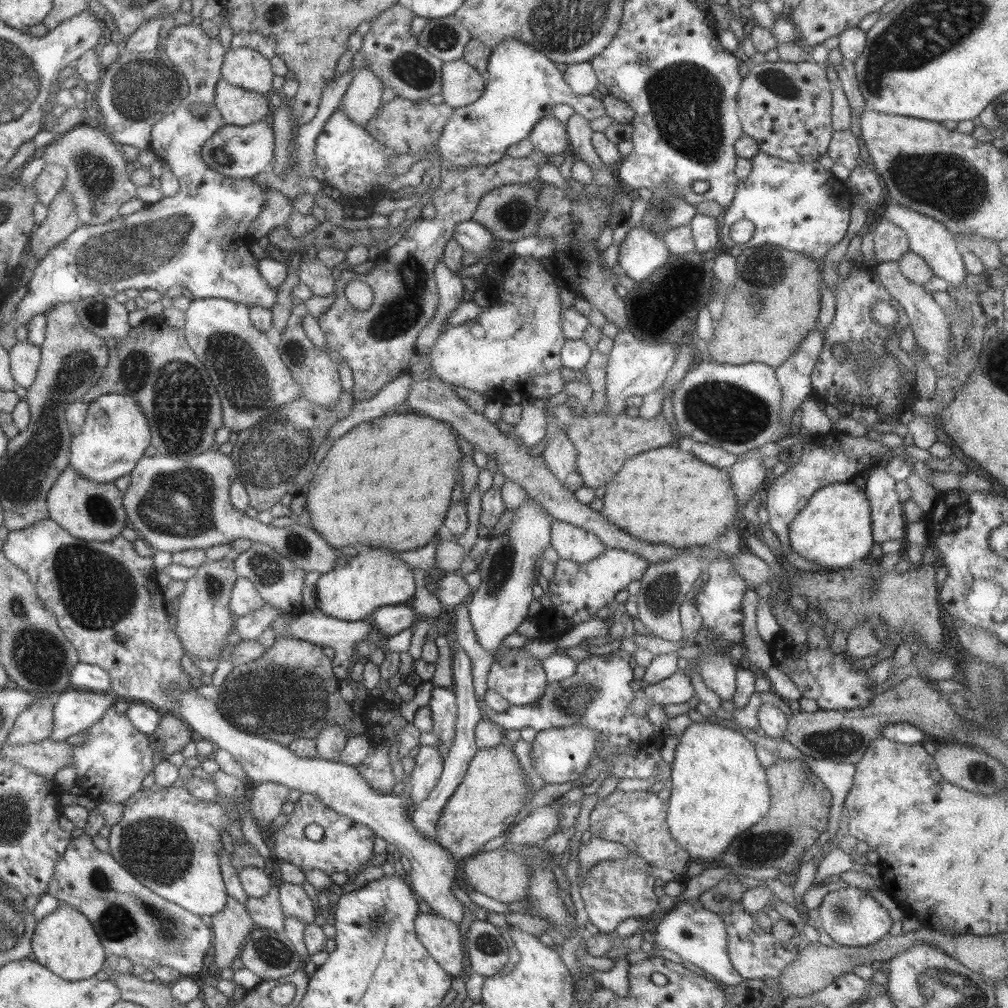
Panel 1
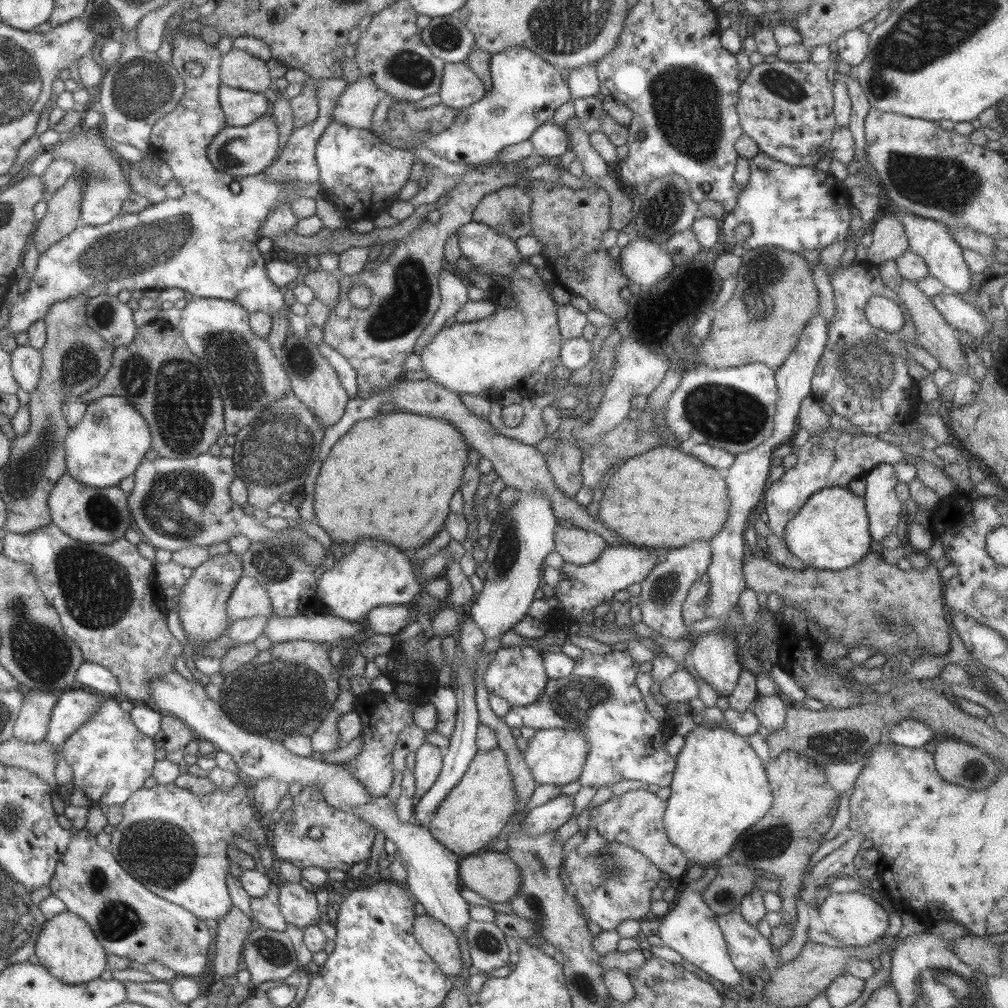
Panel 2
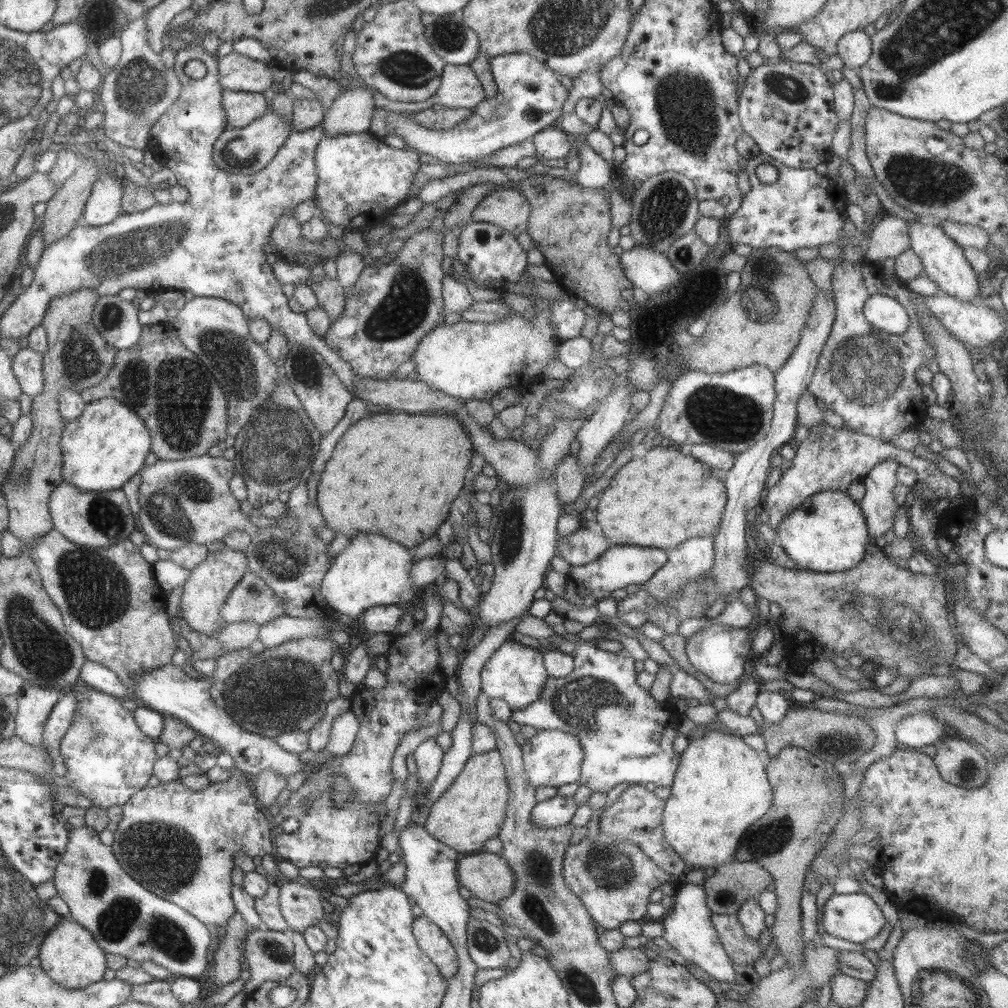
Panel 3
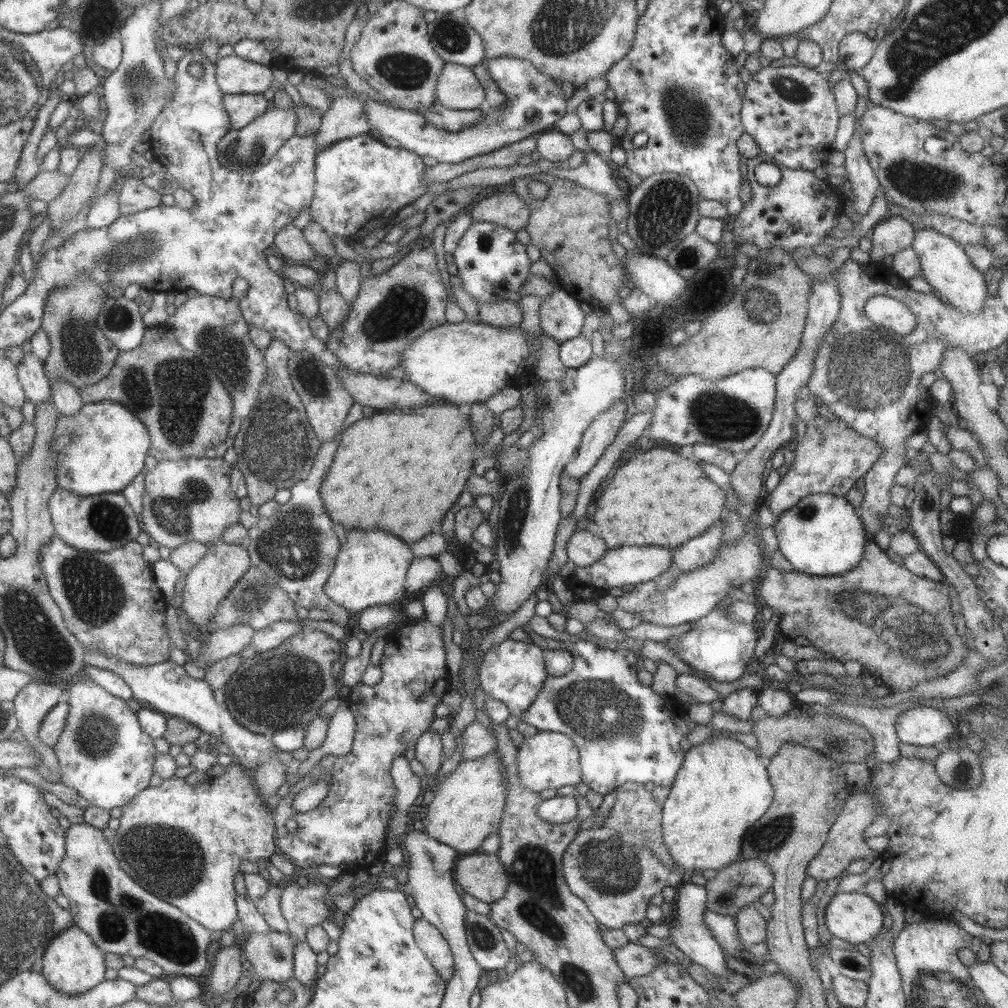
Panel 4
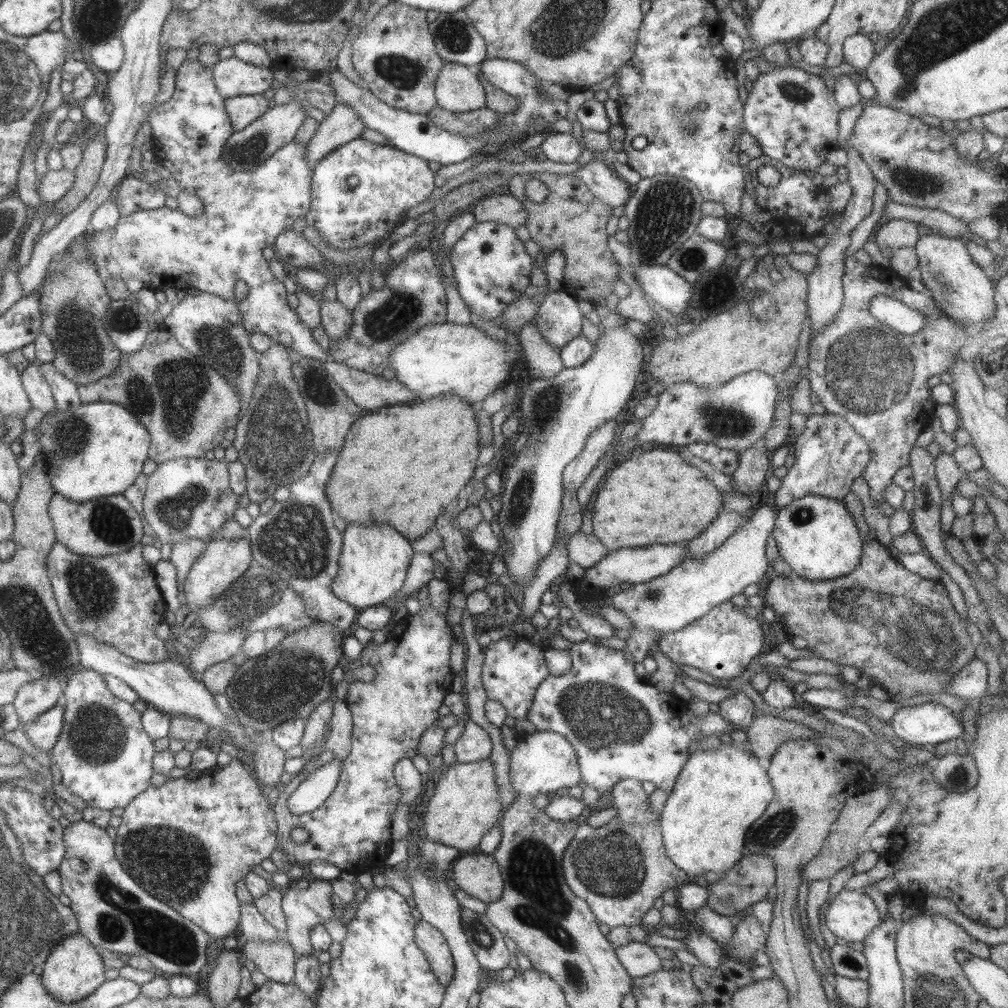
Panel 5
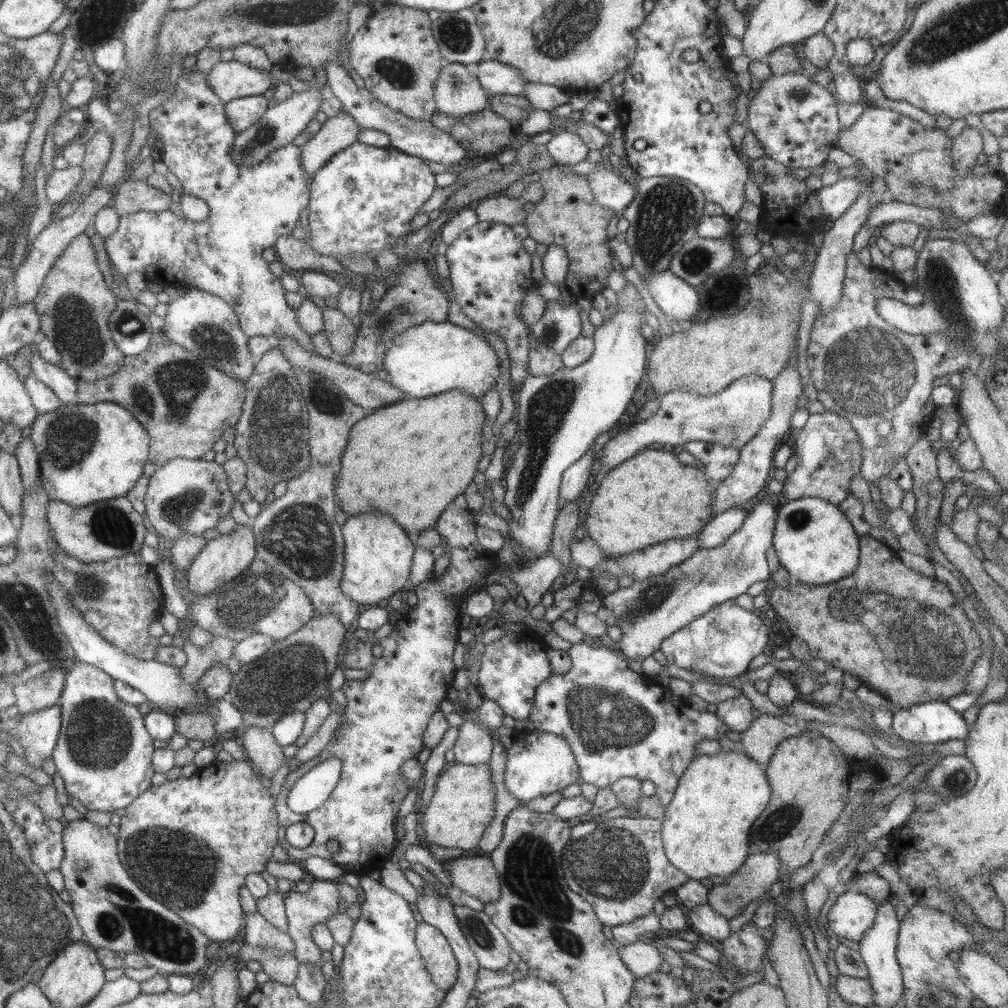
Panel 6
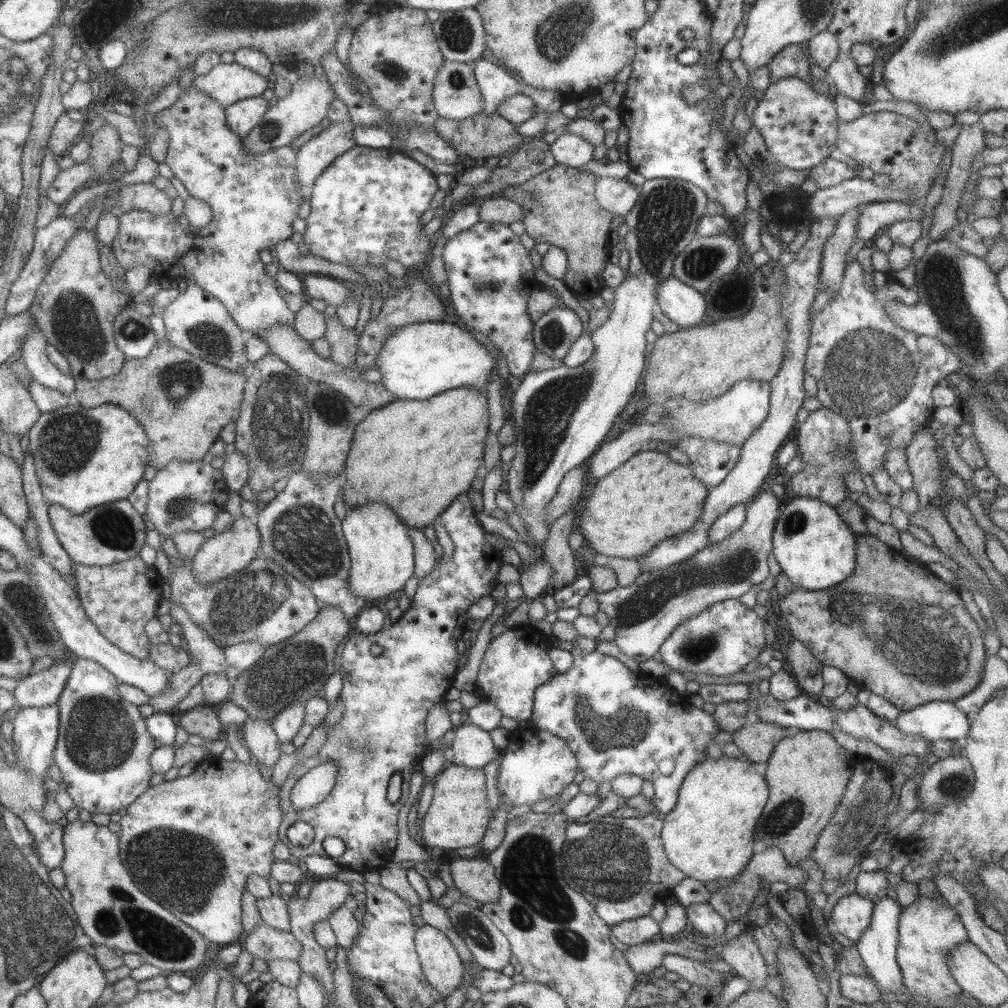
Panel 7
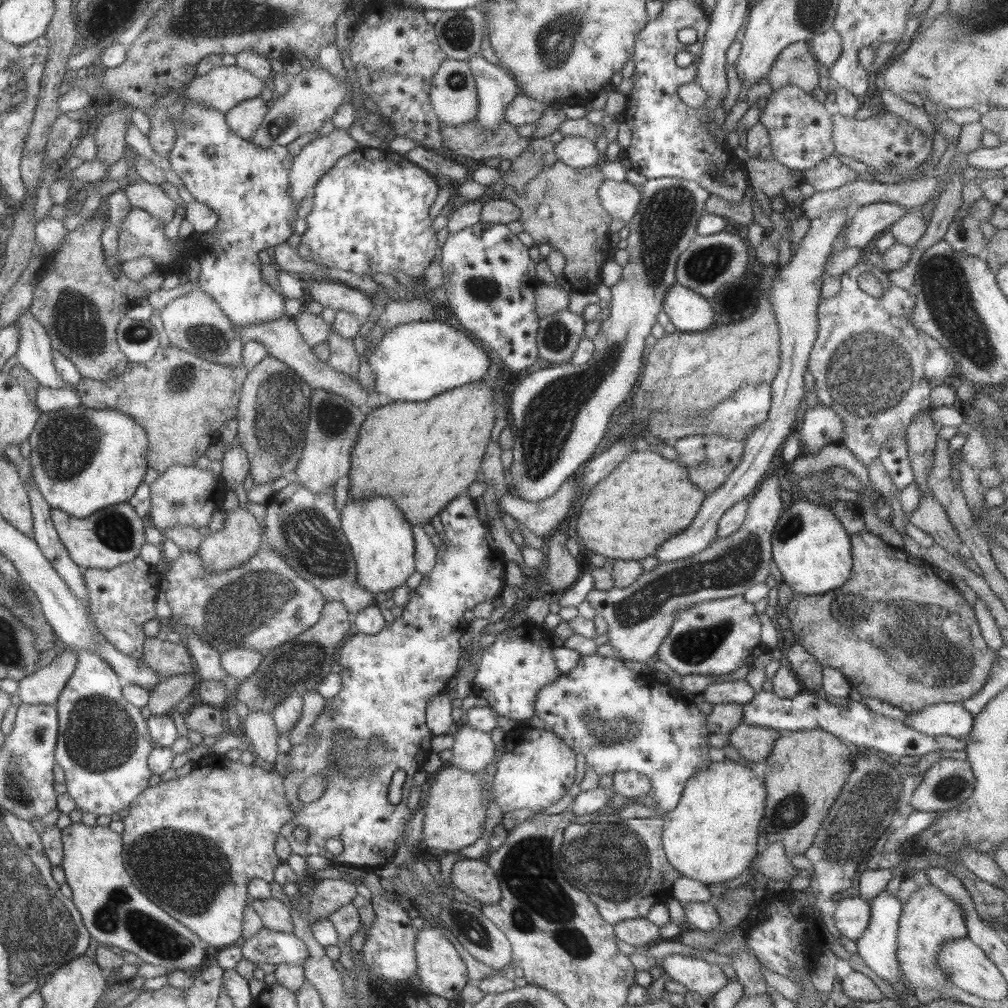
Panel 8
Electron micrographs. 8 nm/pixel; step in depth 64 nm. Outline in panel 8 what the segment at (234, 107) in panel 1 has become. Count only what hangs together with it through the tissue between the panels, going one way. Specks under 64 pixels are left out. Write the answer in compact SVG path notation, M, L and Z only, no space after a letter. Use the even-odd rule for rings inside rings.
M261 97L245 99L235 104L231 110L225 111L224 119L229 130L249 141L261 124L267 109L267 103Z

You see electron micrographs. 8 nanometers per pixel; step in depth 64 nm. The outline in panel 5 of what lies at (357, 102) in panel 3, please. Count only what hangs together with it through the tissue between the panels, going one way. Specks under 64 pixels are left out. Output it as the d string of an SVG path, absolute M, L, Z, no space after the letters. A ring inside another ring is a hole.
M337 101L333 110L324 116L313 136L306 142L305 160L309 169L312 170L319 163L321 156L357 138L363 129L365 126L353 108Z

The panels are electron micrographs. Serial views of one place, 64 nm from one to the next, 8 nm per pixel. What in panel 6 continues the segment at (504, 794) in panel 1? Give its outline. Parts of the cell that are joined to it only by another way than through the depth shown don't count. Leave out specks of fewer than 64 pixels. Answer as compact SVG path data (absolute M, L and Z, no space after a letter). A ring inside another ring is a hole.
M448 764L440 771L431 800L421 818L424 843L461 851L476 847L495 814L494 796L488 764Z

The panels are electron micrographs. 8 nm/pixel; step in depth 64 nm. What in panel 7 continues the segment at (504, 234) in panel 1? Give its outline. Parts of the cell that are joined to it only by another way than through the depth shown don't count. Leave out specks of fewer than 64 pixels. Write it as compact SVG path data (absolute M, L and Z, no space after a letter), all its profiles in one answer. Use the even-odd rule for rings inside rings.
M503 196L487 197L478 202L479 221L488 223L511 224L523 218L521 206Z

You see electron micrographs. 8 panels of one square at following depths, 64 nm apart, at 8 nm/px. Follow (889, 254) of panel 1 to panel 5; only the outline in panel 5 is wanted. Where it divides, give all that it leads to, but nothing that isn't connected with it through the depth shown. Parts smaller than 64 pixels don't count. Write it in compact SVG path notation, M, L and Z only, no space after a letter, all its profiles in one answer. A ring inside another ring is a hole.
M895 218L889 221L882 221L875 234L875 241L879 250L889 247L893 250L899 247L913 247L919 234L917 224L907 220Z

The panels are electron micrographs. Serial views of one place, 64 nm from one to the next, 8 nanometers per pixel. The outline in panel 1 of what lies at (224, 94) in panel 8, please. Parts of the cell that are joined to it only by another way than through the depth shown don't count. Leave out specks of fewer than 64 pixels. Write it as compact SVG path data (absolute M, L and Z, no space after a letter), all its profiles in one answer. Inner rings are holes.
M249 47L229 48L221 65L221 77L251 92L269 94L273 78L269 59Z

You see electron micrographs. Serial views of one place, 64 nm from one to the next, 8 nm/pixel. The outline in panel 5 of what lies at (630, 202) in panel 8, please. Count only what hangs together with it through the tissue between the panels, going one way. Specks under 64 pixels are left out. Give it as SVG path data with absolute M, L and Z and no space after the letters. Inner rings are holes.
M597 156L573 172L573 175L585 183L595 198L611 208L623 206L632 194L633 186L604 166Z

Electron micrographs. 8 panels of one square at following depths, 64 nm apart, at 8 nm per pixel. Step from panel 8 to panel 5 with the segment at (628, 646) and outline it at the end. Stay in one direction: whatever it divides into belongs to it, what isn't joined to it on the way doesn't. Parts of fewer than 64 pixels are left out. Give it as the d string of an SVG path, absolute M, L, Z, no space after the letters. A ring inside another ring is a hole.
M759 506L751 509L741 526L715 550L697 559L685 559L663 574L647 582L632 584L628 590L612 596L612 606L623 612L631 621L626 650L635 662L641 663L647 649L658 643L662 634L675 632L696 621L714 606L728 601L734 594L743 592L745 586L758 583L765 570L765 544L775 526L777 509Z

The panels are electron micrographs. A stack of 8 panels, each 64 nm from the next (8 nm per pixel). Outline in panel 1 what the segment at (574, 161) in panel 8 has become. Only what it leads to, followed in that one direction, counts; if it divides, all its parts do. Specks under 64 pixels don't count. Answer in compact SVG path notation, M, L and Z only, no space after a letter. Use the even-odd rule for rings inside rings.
M551 113L537 120L527 137L534 150L543 154L561 154L569 149L566 124L559 122Z

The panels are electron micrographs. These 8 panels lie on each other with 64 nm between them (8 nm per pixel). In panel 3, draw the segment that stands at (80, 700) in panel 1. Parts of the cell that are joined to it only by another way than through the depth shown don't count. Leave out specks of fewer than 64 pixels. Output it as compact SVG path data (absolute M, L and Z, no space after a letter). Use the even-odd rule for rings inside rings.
M72 689L62 691L43 727L42 746L45 746L51 759L52 770L58 776L65 776L67 771L59 754L59 745L75 713L77 713L77 694Z

